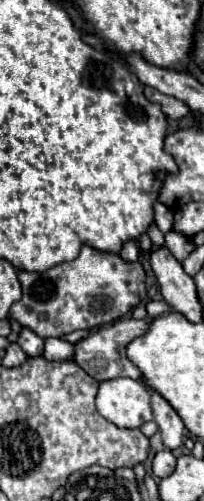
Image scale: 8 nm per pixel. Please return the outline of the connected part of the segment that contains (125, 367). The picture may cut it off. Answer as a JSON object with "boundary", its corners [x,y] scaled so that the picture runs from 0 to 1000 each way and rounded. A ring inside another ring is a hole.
{"boundary":[[[588,637],[569,645],[529,645],[500,649],[480,657],[461,657],[451,665],[431,665],[412,677],[392,677],[363,689],[363,709],[353,717],[461,756],[480,760],[529,760],[529,756],[578,756],[578,752],[637,752],[637,756],[696,756],[686,741],[627,721],[618,713],[618,689],[706,669],[725,661],[725,641],[676,641],[676,637]],[[471,713],[480,713],[480,737],[471,737]]]}

